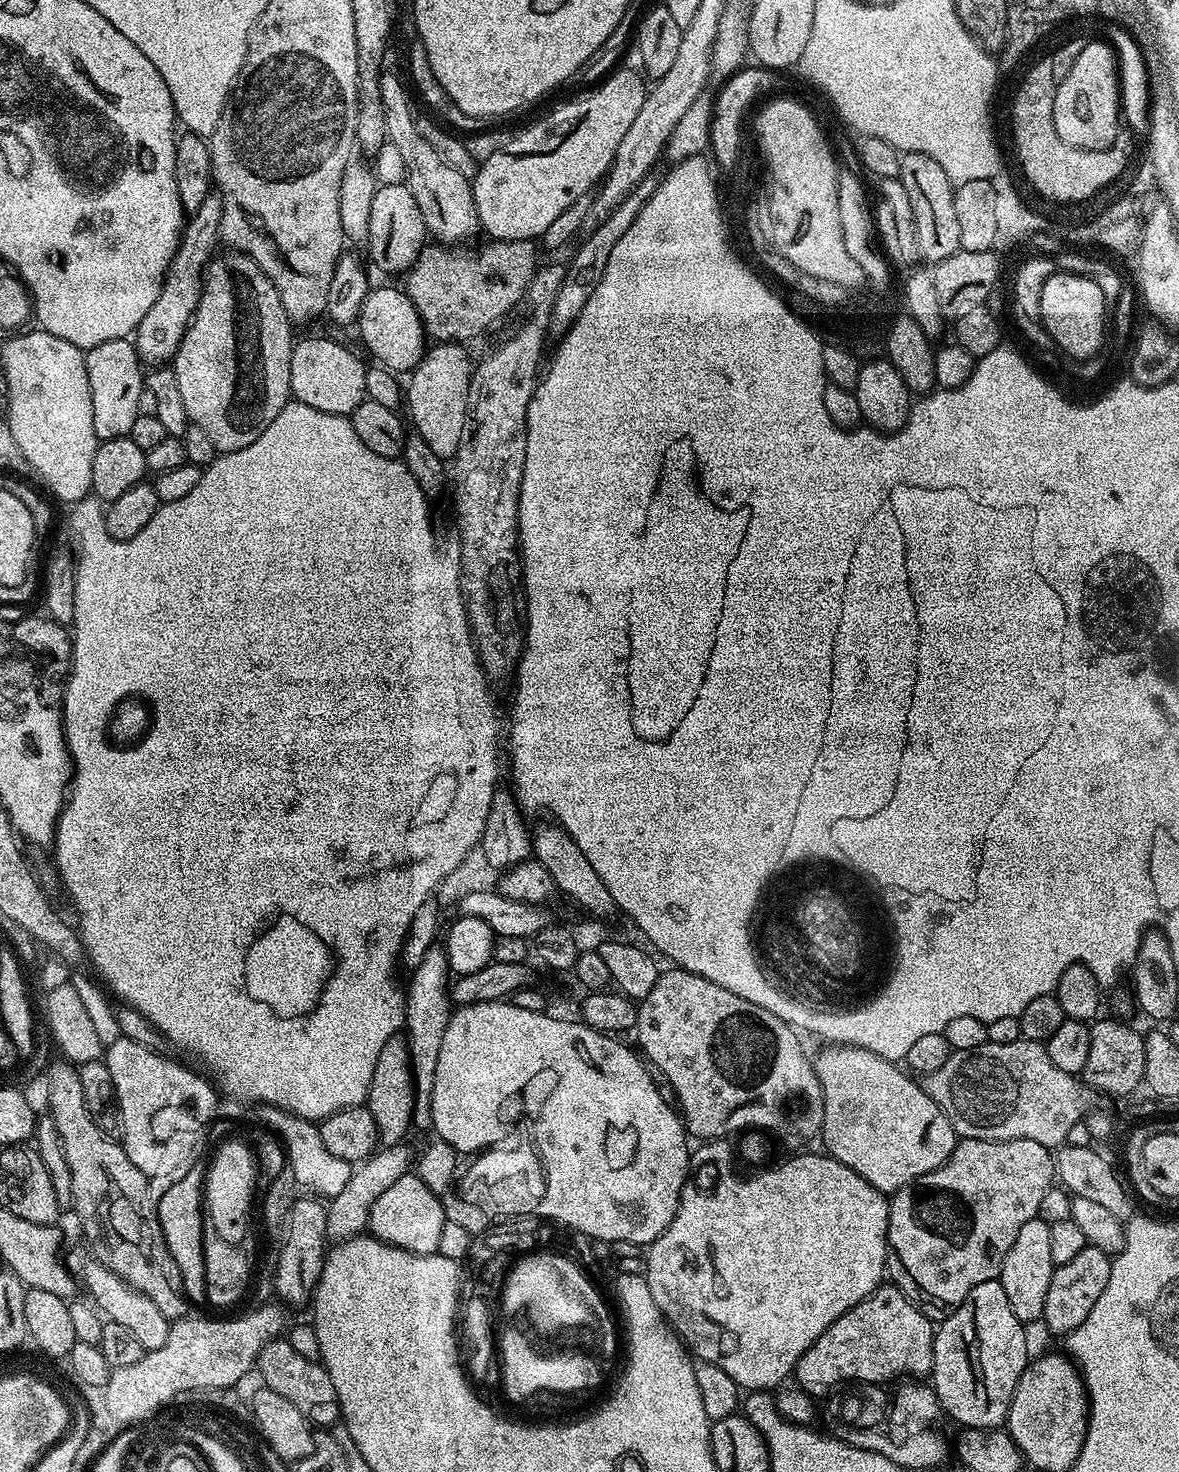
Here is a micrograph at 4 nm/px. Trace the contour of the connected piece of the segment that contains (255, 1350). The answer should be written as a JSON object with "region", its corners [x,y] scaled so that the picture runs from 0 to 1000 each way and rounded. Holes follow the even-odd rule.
{"region":[[[227,886],[217,889],[198,897],[180,897],[178,895],[154,895],[146,899],[144,909],[141,914],[127,918],[115,927],[98,929],[93,939],[88,943],[90,954],[97,963],[115,963],[116,967],[125,965],[140,953],[148,950],[148,942],[137,938],[137,932],[170,932],[170,940],[182,940],[188,944],[190,939],[206,938],[209,932],[216,929],[221,918],[229,911],[235,910],[242,903],[241,891],[238,887]],[[124,943],[127,944],[130,951],[124,950]]]}

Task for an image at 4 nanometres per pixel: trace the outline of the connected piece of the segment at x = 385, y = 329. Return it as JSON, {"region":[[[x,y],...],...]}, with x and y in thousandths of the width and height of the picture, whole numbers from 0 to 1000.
{"region":[[[316,195],[305,209],[305,231],[312,236],[316,245],[321,246],[330,253],[337,254],[349,253],[353,247],[360,243],[361,238],[361,226],[351,205],[338,195]]]}

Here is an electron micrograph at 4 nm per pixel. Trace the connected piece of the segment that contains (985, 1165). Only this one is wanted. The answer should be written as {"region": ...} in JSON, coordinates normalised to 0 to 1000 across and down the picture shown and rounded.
{"region":[[[815,774],[812,776],[811,781],[806,784],[806,787],[802,787],[802,789],[799,792],[796,792],[796,795],[789,795],[789,798],[782,798],[775,803],[756,810],[753,819],[753,857],[751,859],[751,864],[756,872],[767,878],[770,884],[775,887],[779,887],[779,890],[782,890],[782,893],[785,893],[788,897],[800,897],[801,895],[806,893],[813,887],[816,887],[819,879],[823,879],[823,876],[826,876],[826,874],[833,874],[833,871],[840,871],[847,868],[848,861],[853,855],[853,849],[857,849],[857,846],[860,846],[860,841],[863,841],[863,836],[867,836],[867,833],[870,833],[870,830],[880,828],[884,814],[886,813],[889,808],[894,806],[895,798],[893,783],[880,776]]]}

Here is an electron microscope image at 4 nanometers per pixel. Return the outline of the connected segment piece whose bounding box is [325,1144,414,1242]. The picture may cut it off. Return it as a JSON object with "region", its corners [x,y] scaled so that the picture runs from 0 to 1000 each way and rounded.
{"region":[[[343,777],[323,779],[310,789],[303,790],[299,794],[296,802],[288,810],[281,813],[277,819],[277,836],[276,839],[288,844],[299,842],[312,834],[312,825],[323,813],[338,800],[347,798],[351,791],[350,783],[345,783]]]}

